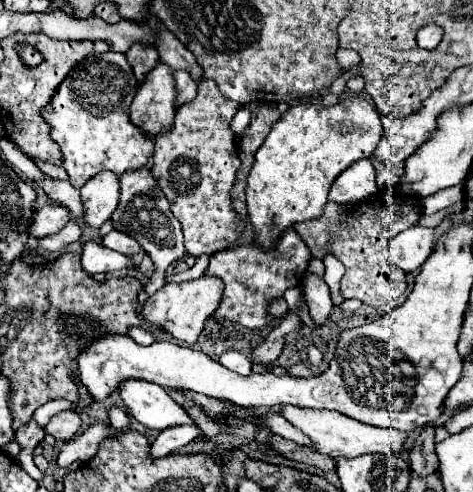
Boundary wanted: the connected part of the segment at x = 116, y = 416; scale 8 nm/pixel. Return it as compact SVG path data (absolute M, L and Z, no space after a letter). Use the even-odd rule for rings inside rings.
M113 407L111 411L109 411L109 423L117 429L117 433L123 433L125 429L129 431L129 425L131 425L131 419L129 419L129 415L123 411L123 409L119 409L119 407Z

